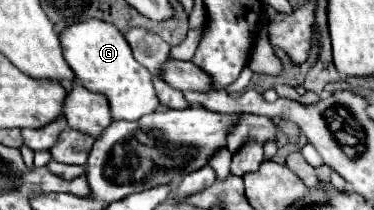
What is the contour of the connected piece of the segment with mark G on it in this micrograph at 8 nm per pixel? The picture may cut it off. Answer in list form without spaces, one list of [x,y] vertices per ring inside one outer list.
[[[87,18],[63,28],[59,40],[63,46],[63,56],[73,68],[79,84],[109,98],[113,120],[137,120],[157,110],[159,98],[153,86],[151,72],[133,58],[129,42],[115,24],[103,22],[99,18]]]

